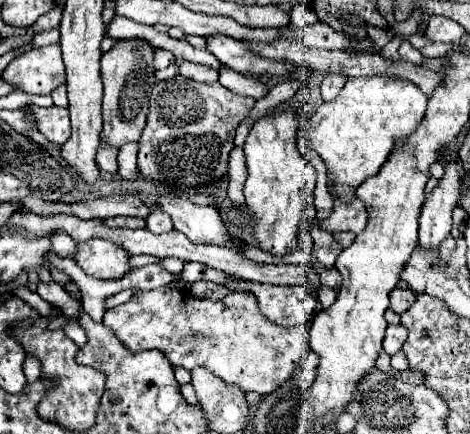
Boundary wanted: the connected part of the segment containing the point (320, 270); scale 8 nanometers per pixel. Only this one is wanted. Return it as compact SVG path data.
M313 261L313 267L315 267L317 275L321 277L321 283L323 283L323 285L327 285L327 287L331 287L331 289L339 289L339 285L341 285L341 275L339 275L337 269L325 269L323 265L319 265L319 263L315 263L315 261Z

